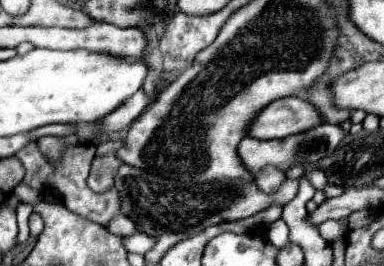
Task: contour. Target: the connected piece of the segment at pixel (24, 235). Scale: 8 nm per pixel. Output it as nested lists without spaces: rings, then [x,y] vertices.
[[[21,203],[16,209],[19,239],[17,243],[25,243],[29,239],[29,215],[33,213],[33,207],[26,203]]]

